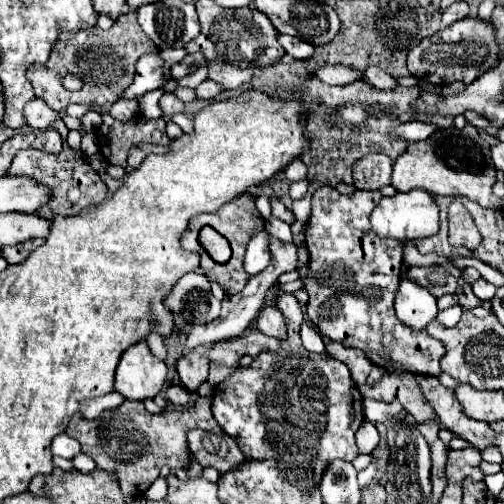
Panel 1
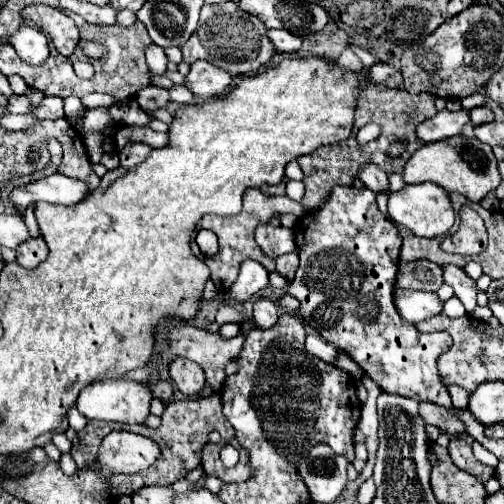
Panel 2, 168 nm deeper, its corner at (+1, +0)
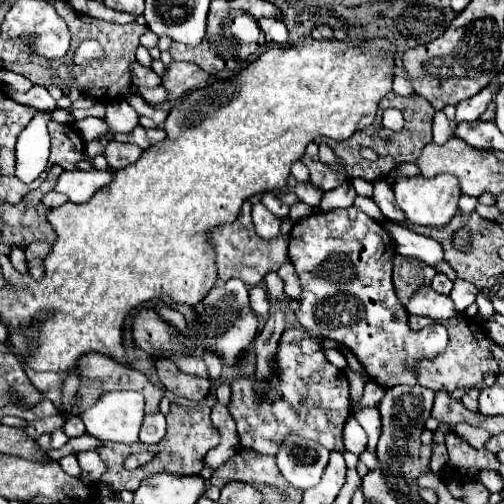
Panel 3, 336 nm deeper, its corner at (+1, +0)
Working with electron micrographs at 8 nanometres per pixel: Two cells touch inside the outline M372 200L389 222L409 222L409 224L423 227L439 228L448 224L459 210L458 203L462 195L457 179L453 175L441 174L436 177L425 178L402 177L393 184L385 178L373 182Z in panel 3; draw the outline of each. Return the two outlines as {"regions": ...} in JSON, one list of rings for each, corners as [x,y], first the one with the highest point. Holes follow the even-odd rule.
{"regions":[[[[441,174],[436,177],[425,178],[402,177],[391,184],[393,197],[398,207],[405,215],[405,222],[423,227],[439,228],[448,224],[459,210],[458,203],[462,195],[457,179],[453,175]]],[[[385,178],[373,182],[372,200],[378,205],[380,211],[389,222],[405,222],[405,215],[398,207],[393,197],[392,186]]]]}

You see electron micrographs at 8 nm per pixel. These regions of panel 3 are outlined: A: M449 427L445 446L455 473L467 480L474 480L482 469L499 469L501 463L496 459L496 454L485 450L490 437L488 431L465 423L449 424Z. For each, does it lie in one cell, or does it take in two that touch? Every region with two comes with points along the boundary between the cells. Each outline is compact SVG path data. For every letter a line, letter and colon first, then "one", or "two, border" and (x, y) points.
A: two, border (450, 431), (463, 437), (474, 447), (484, 450)

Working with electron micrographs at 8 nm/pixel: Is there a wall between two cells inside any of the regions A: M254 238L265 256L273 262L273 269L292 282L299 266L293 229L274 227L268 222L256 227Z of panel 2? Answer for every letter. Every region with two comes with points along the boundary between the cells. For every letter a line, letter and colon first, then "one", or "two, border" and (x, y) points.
A: two, border (296, 250), (293, 249), (290, 252), (280, 254), (272, 261)

